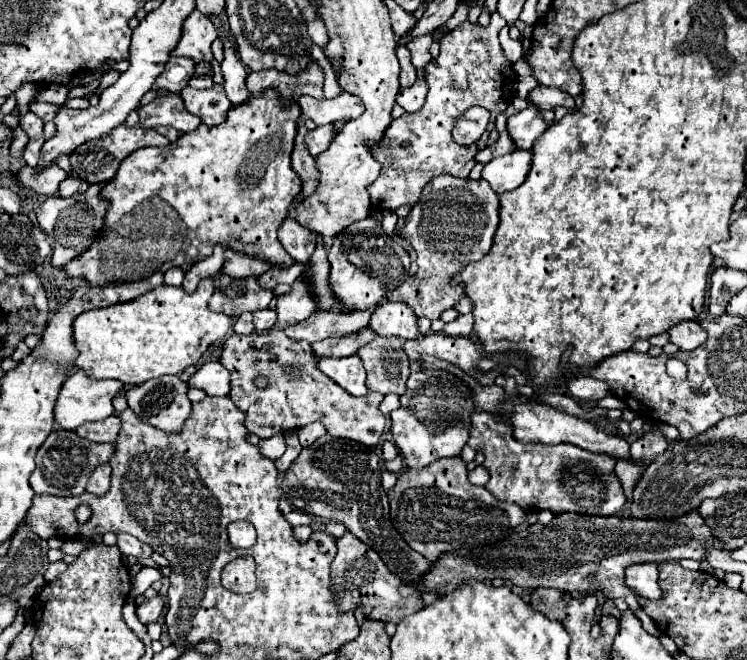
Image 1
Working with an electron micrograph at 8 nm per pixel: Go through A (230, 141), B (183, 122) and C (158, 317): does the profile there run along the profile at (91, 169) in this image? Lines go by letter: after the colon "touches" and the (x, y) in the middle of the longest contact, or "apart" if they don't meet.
A: touches (134, 152)
B: touches (146, 127)
C: apart

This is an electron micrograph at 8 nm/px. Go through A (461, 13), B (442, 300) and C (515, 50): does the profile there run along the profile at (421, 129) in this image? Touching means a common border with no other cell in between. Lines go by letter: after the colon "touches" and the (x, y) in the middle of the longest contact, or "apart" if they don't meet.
A: touches (454, 28)
B: touches (433, 178)
C: touches (501, 46)

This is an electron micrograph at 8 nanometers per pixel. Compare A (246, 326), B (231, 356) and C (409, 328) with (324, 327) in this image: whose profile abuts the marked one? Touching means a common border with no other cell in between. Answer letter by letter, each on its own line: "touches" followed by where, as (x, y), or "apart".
A: apart
B: touches (295, 339)
C: touches (371, 315)

